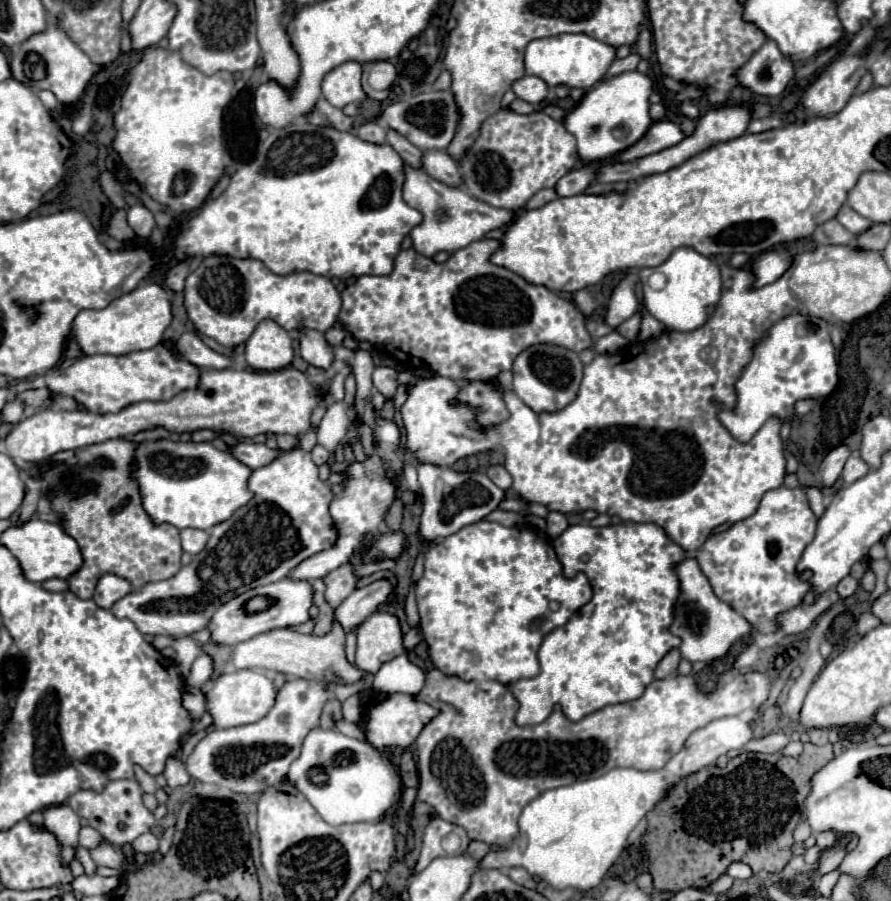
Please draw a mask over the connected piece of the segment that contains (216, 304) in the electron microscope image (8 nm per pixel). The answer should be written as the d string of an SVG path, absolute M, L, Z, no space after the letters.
M209 256L207 260L201 260L197 270L191 272L185 282L185 310L201 334L217 340L227 348L235 348L247 342L253 330L257 328L257 324L265 318L275 320L285 330L315 328L319 332L325 332L337 322L337 314L341 310L341 296L333 286L333 282L325 276L317 276L311 272L293 272L287 276L279 276L279 274L273 274L259 260L235 260L229 256Z

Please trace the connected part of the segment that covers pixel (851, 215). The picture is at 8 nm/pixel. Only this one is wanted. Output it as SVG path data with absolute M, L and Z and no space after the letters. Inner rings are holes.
M843 204L841 206L841 210L837 212L837 216L835 216L849 232L853 232L855 236L859 234L859 232L865 232L869 226L871 226L871 222L867 220L867 218L863 218L863 216L859 216L851 206L847 206L847 204Z

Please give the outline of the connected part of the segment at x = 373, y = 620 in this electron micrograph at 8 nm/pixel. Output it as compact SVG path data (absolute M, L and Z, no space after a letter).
M375 612L357 628L355 664L363 672L375 674L385 662L399 654L403 654L401 628L393 614Z

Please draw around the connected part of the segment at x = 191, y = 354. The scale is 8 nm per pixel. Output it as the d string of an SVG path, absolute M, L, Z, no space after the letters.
M185 332L185 334L177 340L177 350L179 350L179 354L181 354L187 362L191 362L191 364L195 364L195 366L199 366L199 368L223 370L223 368L229 368L229 364L231 364L231 360L229 360L227 356L221 356L221 354L217 354L215 350L211 350L209 346L205 346L205 344L201 342L199 336L195 336L195 334L191 334L191 332Z

